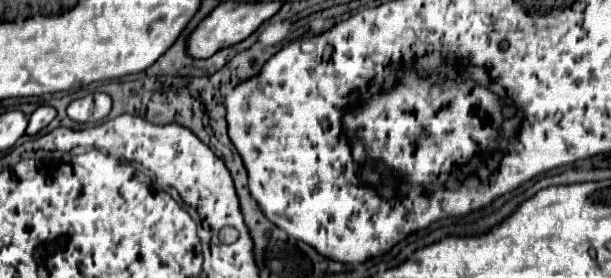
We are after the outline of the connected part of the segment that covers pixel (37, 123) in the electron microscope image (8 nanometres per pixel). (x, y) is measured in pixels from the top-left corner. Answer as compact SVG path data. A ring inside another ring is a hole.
M40 106L36 108L32 114L30 114L30 122L28 122L28 128L26 128L26 134L36 134L40 132L42 128L46 128L52 118L56 116L56 110L52 106Z

